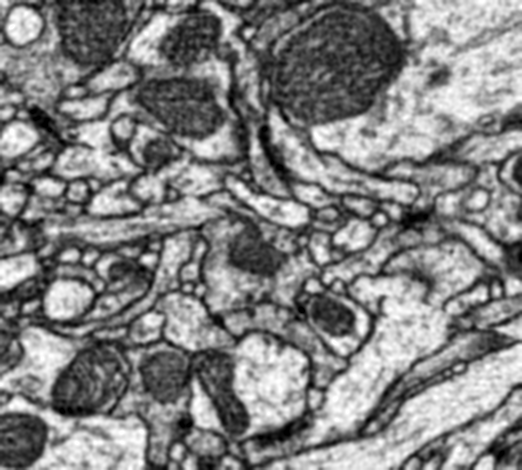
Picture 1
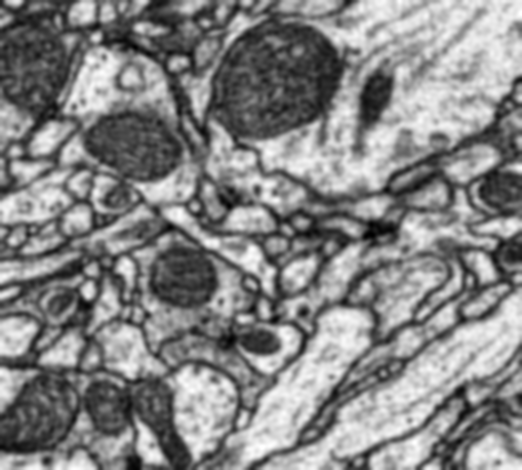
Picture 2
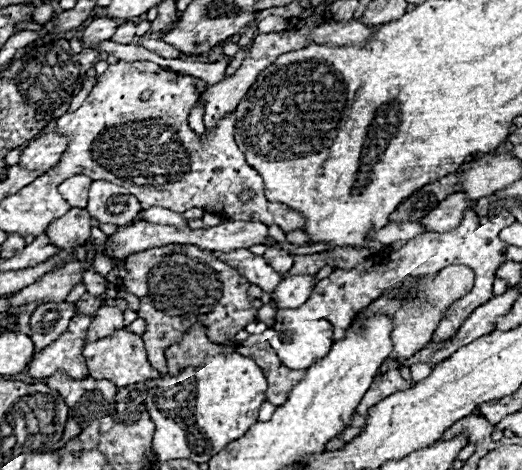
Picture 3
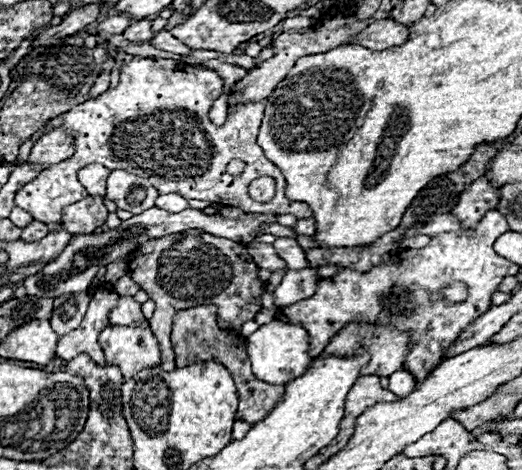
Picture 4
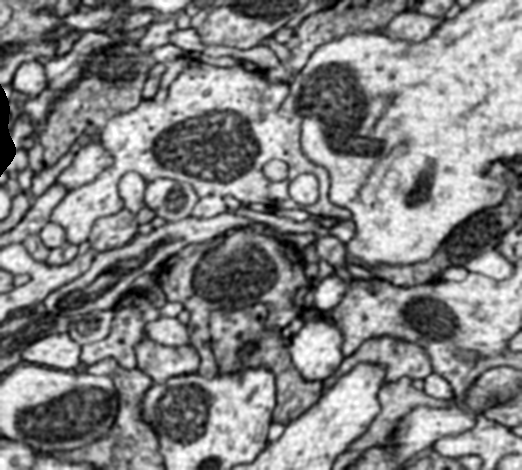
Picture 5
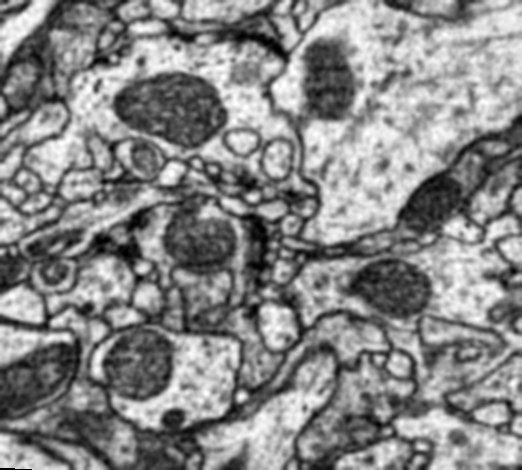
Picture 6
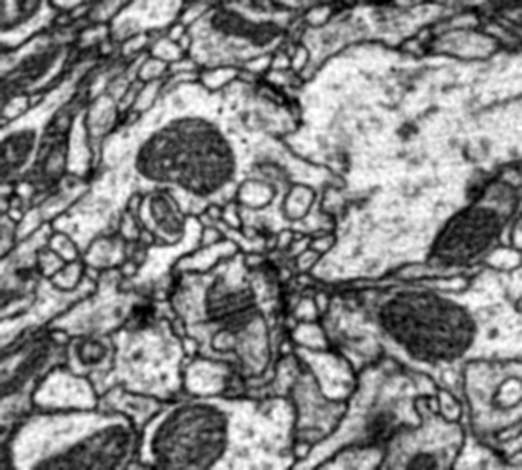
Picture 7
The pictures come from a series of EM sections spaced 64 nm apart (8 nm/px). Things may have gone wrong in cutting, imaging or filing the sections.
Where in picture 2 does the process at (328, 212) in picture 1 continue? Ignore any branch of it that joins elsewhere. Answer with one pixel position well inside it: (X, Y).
(275, 245)

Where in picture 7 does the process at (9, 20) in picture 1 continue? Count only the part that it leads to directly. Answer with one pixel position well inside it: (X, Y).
(16, 107)

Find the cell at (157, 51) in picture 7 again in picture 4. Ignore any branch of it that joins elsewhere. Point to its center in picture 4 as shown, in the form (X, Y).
(165, 41)

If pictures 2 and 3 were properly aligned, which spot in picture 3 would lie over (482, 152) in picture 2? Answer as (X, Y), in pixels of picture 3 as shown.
(489, 169)

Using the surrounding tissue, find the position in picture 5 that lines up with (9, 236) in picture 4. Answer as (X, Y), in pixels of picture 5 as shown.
(36, 257)

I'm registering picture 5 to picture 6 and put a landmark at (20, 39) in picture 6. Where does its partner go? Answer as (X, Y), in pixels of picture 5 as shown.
(64, 89)

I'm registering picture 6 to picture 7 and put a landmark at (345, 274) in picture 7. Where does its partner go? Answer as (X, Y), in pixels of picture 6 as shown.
(325, 243)

